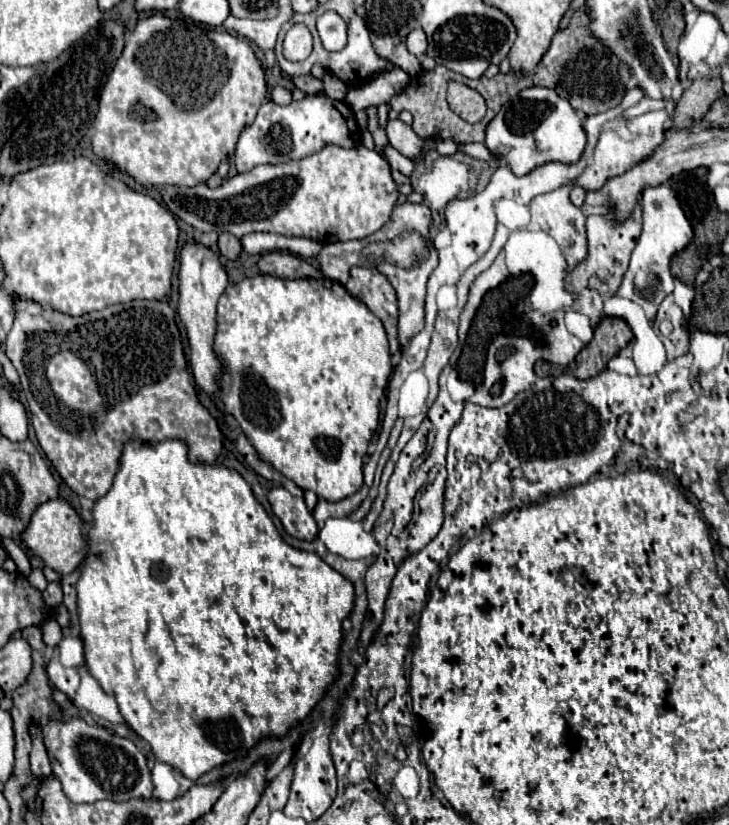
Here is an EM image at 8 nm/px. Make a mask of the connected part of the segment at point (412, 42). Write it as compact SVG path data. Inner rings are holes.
M417 27L417 29L413 29L409 35L407 35L407 49L411 51L411 53L415 53L417 57L421 57L425 51L427 51L427 35L425 35L425 31L421 31L421 27Z

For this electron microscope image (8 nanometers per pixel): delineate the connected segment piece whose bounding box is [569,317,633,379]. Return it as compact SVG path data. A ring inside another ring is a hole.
M603 317L595 329L591 343L577 355L575 363L569 367L569 373L577 379L591 379L607 369L611 357L615 357L627 343L633 339L631 329L621 319Z

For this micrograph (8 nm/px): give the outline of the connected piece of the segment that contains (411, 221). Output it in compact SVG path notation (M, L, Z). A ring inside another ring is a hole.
M403 203L403 205L395 207L389 221L381 229L381 239L387 239L387 237L391 239L405 231L417 231L425 239L429 239L429 223L431 223L431 211L427 205Z

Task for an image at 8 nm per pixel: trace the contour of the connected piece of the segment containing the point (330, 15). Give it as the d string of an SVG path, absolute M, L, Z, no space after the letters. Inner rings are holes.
M327 11L317 19L317 31L327 51L341 51L347 45L345 21L333 11Z

